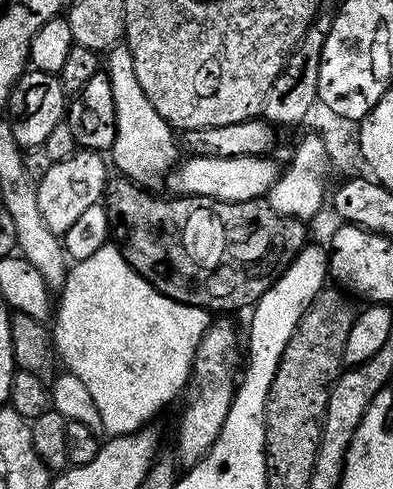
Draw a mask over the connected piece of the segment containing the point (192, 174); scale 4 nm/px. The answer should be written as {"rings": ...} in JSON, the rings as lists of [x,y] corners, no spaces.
{"rings":[[[263,155],[189,156],[169,176],[170,187],[178,195],[198,195],[222,201],[250,201],[267,196],[279,178],[282,167]]]}

